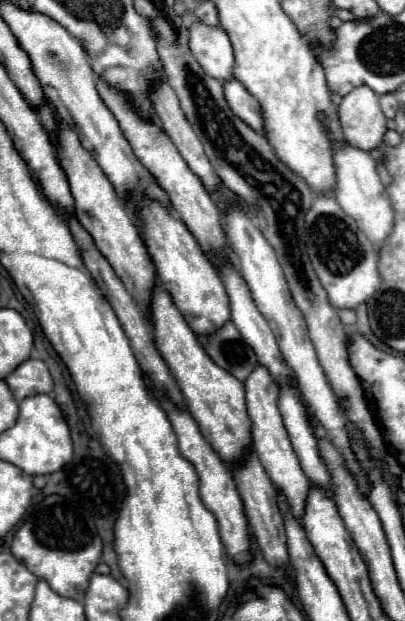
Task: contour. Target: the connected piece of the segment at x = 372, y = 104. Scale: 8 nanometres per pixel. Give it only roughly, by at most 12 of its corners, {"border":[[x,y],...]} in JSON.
{"border":[[366,85],[342,97],[338,115],[352,147],[382,145],[386,117]]}

